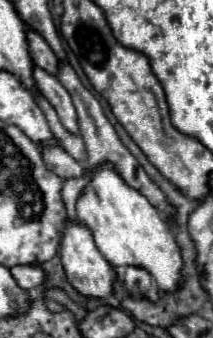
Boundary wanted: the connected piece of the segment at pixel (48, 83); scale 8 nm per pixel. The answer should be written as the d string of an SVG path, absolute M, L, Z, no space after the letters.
M34 68L34 80L36 86L40 90L40 94L54 106L54 110L58 112L58 118L62 122L62 126L70 132L70 134L80 134L78 128L78 118L76 118L76 110L72 104L72 98L68 94L68 90L60 84L60 80L56 76L50 76L46 72L42 72L42 68Z

